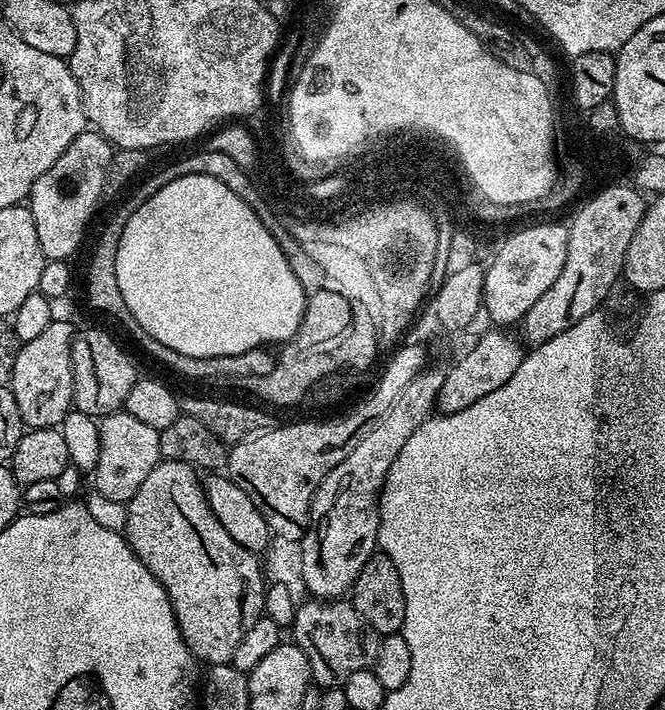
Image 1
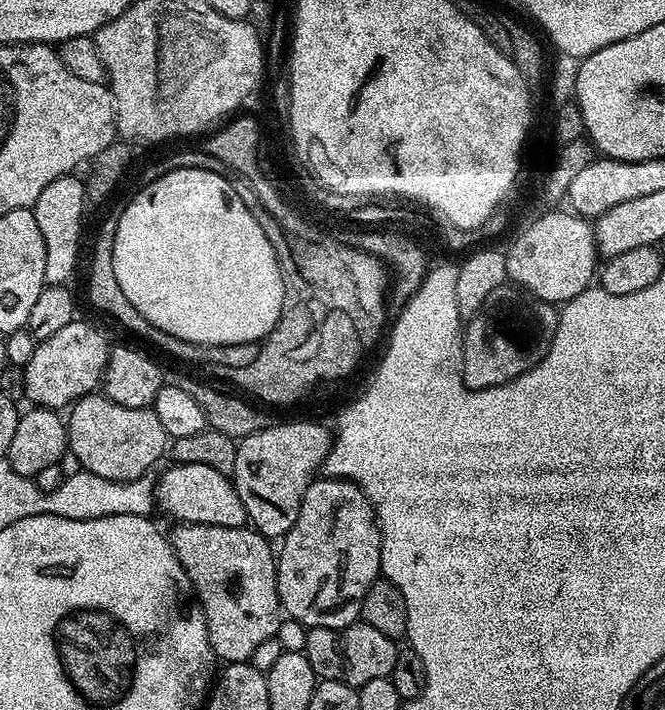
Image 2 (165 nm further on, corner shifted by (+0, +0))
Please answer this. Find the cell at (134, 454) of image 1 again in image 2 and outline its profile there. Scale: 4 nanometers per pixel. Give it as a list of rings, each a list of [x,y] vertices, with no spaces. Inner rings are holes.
[[[103,394],[86,395],[71,405],[67,413],[68,436],[64,433],[64,420],[60,417],[63,415],[59,411],[39,406],[29,409],[21,415],[6,457],[8,465],[23,476],[35,478],[38,470],[60,464],[64,447],[68,444],[83,471],[111,480],[137,480],[139,476],[147,476],[153,471],[152,467],[159,462],[163,452],[165,455],[170,444],[168,433],[151,407],[118,406],[118,402]]]

